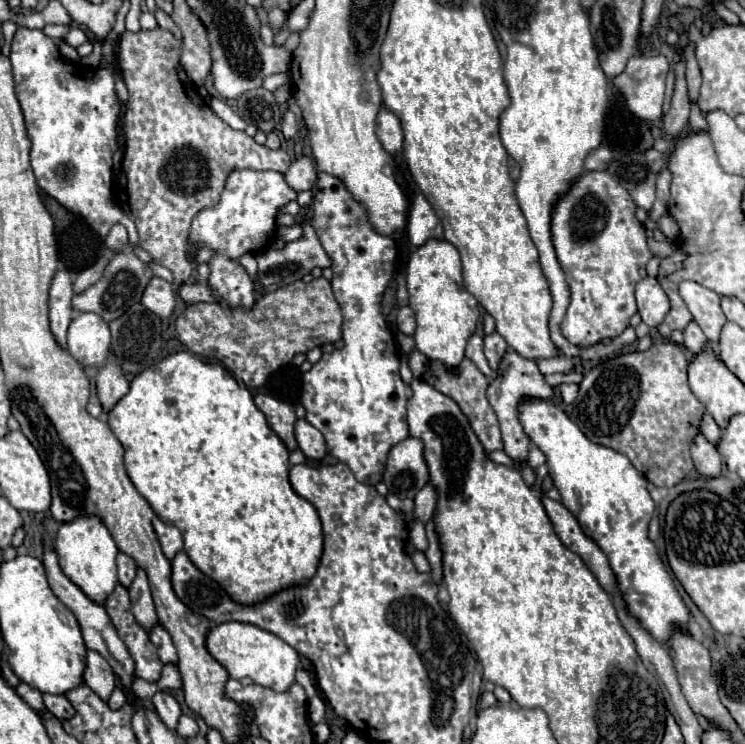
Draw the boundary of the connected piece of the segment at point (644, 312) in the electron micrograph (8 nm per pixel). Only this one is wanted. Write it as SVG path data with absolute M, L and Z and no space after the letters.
M643 278L635 286L635 298L637 298L637 308L643 318L643 322L649 328L655 328L663 322L665 314L669 312L671 304L667 294L663 292L661 284L657 278Z

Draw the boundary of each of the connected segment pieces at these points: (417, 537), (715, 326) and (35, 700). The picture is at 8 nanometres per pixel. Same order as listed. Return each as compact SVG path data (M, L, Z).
M415 522L415 526L411 526L411 530L409 530L409 540L411 540L411 544L413 544L417 550L421 550L421 552L427 550L425 526L423 526L421 522Z
M683 280L679 284L679 294L685 300L693 320L701 326L703 334L711 342L719 342L719 332L723 324L727 322L721 306L719 306L719 294L711 292L709 288L703 288L701 284L695 284L693 280Z
M21 682L17 688L17 693L38 713L46 712L46 708L43 703L42 693L37 689L32 688L27 683Z

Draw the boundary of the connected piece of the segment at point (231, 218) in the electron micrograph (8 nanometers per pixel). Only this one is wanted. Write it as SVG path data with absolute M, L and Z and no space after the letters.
M235 170L231 172L231 176L227 178L225 190L221 194L221 200L217 206L201 210L191 224L191 240L197 244L197 248L209 246L215 250L213 258L209 260L211 266L211 276L209 276L209 284L215 292L215 296L219 298L219 304L223 306L239 306L243 304L245 308L249 308L255 302L255 290L253 290L253 282L249 278L249 274L243 270L243 266L237 264L237 256L245 254L245 252L257 252L263 244L263 240L269 236L269 230L275 230L275 214L277 208L285 206L287 202L295 200L297 194L285 184L283 174L279 172L255 172L255 170Z

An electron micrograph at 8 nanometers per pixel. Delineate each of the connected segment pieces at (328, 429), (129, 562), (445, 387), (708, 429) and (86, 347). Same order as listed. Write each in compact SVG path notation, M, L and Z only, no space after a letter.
M319 172L309 210L313 228L315 232L319 232L319 240L327 256L331 258L331 286L343 312L343 348L323 354L323 358L317 364L313 364L309 372L303 374L301 404L307 410L307 422L313 424L325 436L329 454L335 456L339 462L347 464L359 482L375 486L383 476L385 460L391 446L409 436L405 422L405 406L411 398L411 388L399 376L399 352L395 348L393 334L389 332L381 314L381 296L395 270L397 244L391 236L375 232L363 204L359 204L351 196L347 186L337 176L331 176L327 172Z
M119 552L117 554L117 572L119 572L119 582L127 588L131 584L131 580L135 578L135 570L137 570L137 564L131 556Z
M463 358L463 362L455 368L451 366L443 366L441 362L429 362L427 364L427 370L423 372L421 376L423 382L431 384L433 388L437 388L439 392L443 392L445 396L453 398L459 408L463 410L463 414L467 416L469 424L473 426L479 442L483 444L483 448L487 452L495 452L495 450L503 450L503 440L501 440L501 430L499 430L499 420L495 416L495 410L491 408L491 404L487 402L487 386L489 386L489 380L485 374L479 372L479 368L469 360L469 358Z
M705 412L703 420L701 420L701 428L699 428L699 430L703 432L703 436L705 436L711 444L717 444L717 442L719 442L721 428L717 426L717 422L713 420L713 416L711 416L711 414L707 414L707 412Z
M75 314L67 332L67 348L81 366L101 368L111 348L109 324L95 314Z

